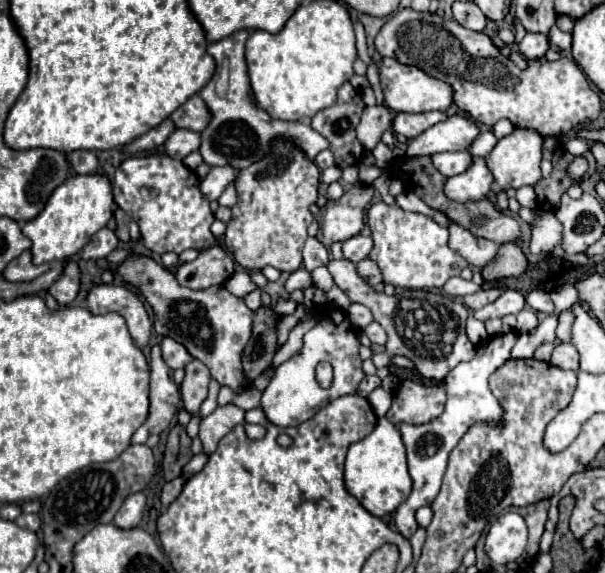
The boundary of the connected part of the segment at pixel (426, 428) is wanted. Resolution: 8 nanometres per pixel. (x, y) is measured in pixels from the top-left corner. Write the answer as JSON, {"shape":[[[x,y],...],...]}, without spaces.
{"shape":[[[508,332],[504,336],[496,336],[496,338],[480,344],[478,350],[476,350],[476,356],[472,360],[460,362],[444,378],[446,406],[444,406],[444,412],[436,420],[432,420],[428,424],[420,424],[420,426],[408,426],[408,424],[398,426],[400,434],[402,434],[402,442],[406,446],[408,472],[410,472],[410,478],[412,478],[412,492],[398,506],[398,510],[394,514],[396,528],[404,538],[410,538],[418,530],[416,510],[422,508],[422,506],[430,506],[432,500],[438,496],[440,484],[442,484],[442,476],[444,476],[444,470],[446,470],[446,462],[448,462],[448,454],[458,444],[458,440],[464,436],[464,432],[476,422],[492,422],[492,424],[496,424],[502,418],[500,404],[496,402],[494,394],[488,388],[488,378],[506,360],[510,360],[510,350],[512,350],[516,338],[518,338],[516,332]]]}

